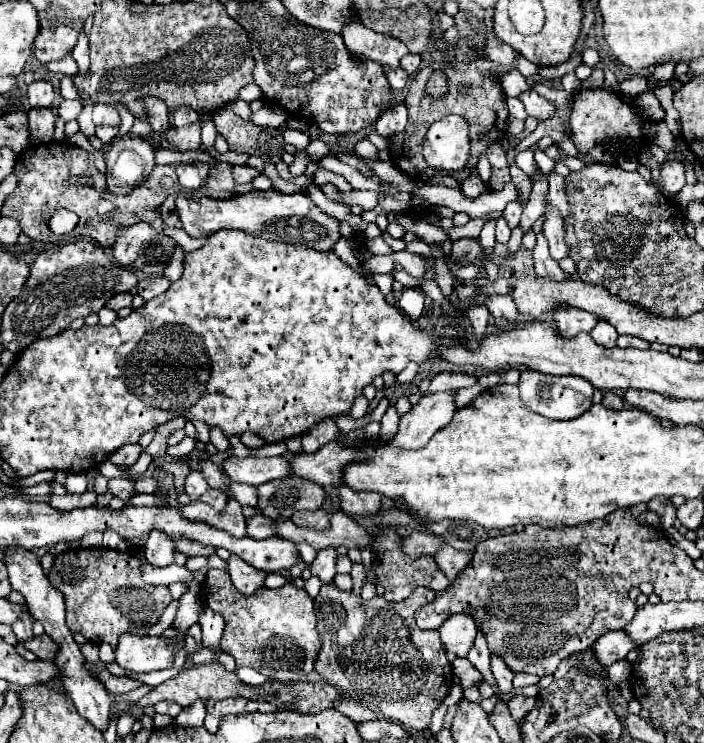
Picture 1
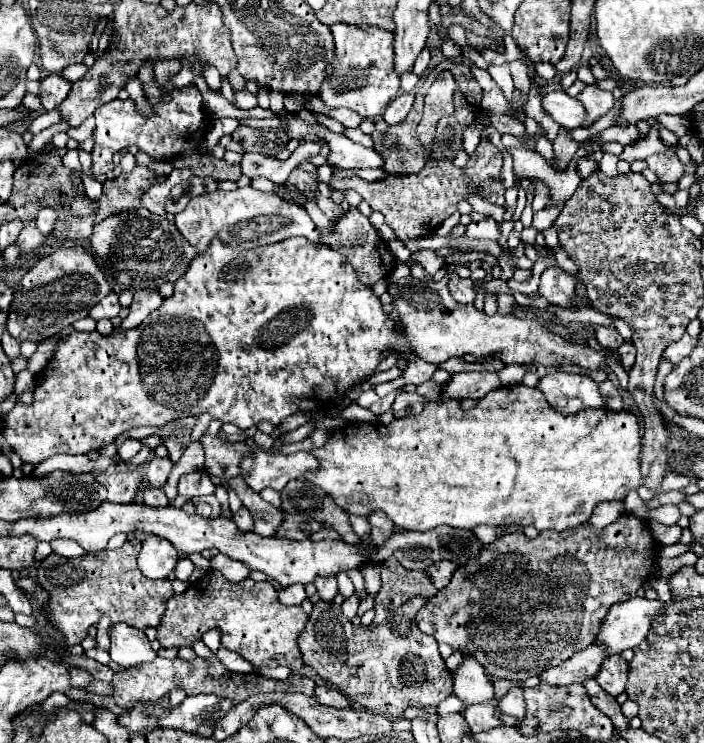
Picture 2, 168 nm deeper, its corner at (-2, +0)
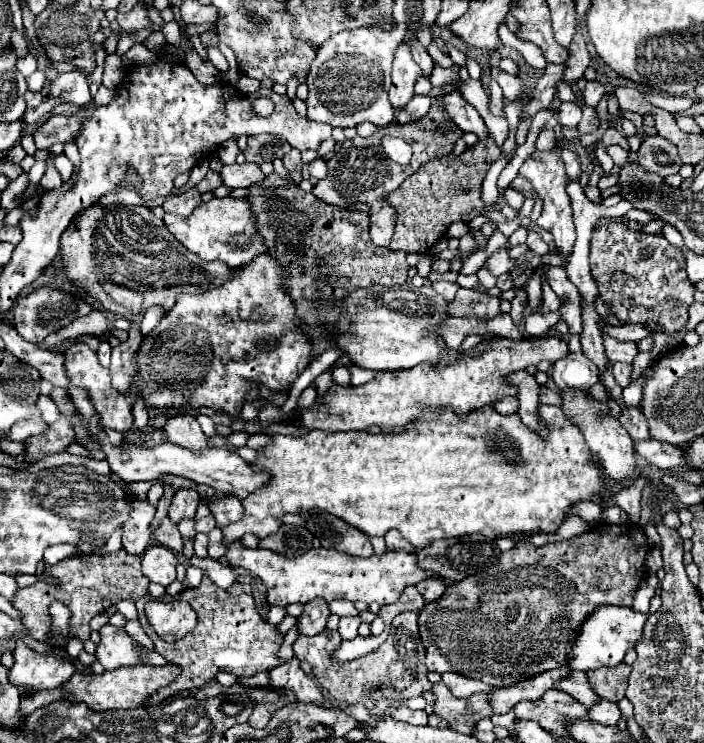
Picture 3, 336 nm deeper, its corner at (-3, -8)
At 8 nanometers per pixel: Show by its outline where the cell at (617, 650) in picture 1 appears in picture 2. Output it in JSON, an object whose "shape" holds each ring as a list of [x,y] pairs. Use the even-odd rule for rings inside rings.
{"shape":[[[587,646],[579,654],[573,654],[561,666],[549,668],[539,676],[539,684],[549,686],[567,686],[573,682],[583,682],[585,678],[593,678],[601,668],[601,662],[607,658],[605,650],[597,650],[597,646]]]}

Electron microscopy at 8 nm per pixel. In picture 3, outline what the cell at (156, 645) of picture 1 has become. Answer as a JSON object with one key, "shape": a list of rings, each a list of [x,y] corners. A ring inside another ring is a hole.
{"shape":[[[106,624],[100,628],[100,644],[96,650],[98,662],[106,670],[116,670],[122,666],[138,666],[142,662],[142,644],[126,634],[124,628]]]}

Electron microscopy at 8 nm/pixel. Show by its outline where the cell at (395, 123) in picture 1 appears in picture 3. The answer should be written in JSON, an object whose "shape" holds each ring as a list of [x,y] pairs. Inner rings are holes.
{"shape":[[[414,96],[402,110],[396,112],[396,122],[398,124],[408,124],[414,120],[420,120],[422,116],[426,116],[430,108],[430,98],[428,96]]]}

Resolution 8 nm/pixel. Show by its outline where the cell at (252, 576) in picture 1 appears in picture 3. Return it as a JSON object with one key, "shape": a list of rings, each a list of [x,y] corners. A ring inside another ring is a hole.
{"shape":[[[192,558],[190,560],[190,564],[192,566],[196,566],[196,568],[200,568],[216,586],[220,586],[220,588],[230,588],[236,580],[238,580],[238,572],[234,570],[234,568],[230,568],[230,566],[226,566],[226,564],[220,564],[220,562],[216,562],[216,560],[210,560],[210,558]]]}

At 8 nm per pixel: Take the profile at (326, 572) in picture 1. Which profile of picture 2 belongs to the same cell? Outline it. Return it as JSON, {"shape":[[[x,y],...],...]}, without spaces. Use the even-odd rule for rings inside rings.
{"shape":[[[317,578],[315,588],[317,588],[317,594],[319,594],[319,598],[323,602],[331,602],[337,596],[337,582],[335,582],[335,578]]]}

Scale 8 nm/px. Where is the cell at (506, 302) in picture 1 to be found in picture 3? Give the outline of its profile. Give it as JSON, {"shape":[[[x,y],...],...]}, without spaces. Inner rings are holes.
{"shape":[[[434,282],[432,284],[432,288],[438,292],[438,294],[442,294],[448,302],[452,302],[454,300],[454,294],[458,292],[458,284],[456,282]]]}

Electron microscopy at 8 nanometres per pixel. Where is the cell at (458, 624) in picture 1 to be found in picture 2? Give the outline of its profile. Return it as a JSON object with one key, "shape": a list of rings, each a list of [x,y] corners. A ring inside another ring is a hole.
{"shape":[[[465,658],[453,674],[453,694],[465,704],[465,708],[493,700],[493,686],[485,670],[481,670],[481,664],[473,662],[473,658]]]}

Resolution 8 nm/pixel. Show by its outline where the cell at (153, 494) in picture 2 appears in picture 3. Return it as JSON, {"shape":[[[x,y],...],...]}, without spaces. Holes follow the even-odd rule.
{"shape":[[[166,516],[160,526],[154,530],[154,540],[158,544],[164,544],[166,548],[170,548],[172,552],[182,552],[182,536],[178,532],[178,526],[174,522],[170,522],[170,518]]]}

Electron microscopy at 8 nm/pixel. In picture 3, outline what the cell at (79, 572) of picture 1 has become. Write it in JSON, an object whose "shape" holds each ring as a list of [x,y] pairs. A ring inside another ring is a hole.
{"shape":[[[126,550],[110,552],[110,554],[78,554],[70,556],[54,566],[46,564],[44,572],[38,576],[34,586],[18,588],[12,606],[22,612],[22,624],[28,628],[28,632],[40,640],[40,642],[56,642],[58,646],[68,646],[72,638],[78,638],[80,642],[86,642],[90,636],[90,620],[106,612],[110,606],[116,606],[120,600],[138,600],[146,594],[148,578],[140,572],[140,556],[126,554]],[[50,602],[62,602],[70,610],[70,626],[66,634],[56,634],[52,630],[52,618],[48,614]]]}

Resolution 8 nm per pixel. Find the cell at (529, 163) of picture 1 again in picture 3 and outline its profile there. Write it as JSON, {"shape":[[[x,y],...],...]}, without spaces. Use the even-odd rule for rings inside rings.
{"shape":[[[490,80],[488,86],[490,86],[490,110],[492,110],[496,116],[506,116],[506,112],[504,112],[504,94],[502,94],[502,88],[500,88],[498,82],[494,82],[494,80]]]}

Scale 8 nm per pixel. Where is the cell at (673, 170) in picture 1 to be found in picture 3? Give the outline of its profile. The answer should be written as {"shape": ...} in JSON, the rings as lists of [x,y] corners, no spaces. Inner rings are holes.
{"shape":[[[646,136],[642,140],[638,156],[640,156],[640,166],[652,174],[662,174],[662,176],[678,174],[682,166],[678,148],[660,136]]]}

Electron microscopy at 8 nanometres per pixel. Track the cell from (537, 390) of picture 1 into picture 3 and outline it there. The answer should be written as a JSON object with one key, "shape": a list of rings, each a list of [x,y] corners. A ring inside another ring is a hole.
{"shape":[[[562,390],[560,394],[562,394],[562,410],[564,410],[566,418],[582,430],[590,452],[600,458],[600,462],[606,470],[606,476],[612,480],[618,480],[618,482],[626,480],[626,478],[634,478],[636,476],[634,474],[634,466],[636,466],[634,442],[632,442],[630,434],[618,422],[618,418],[614,418],[610,414],[608,404],[592,398],[588,390]]]}

